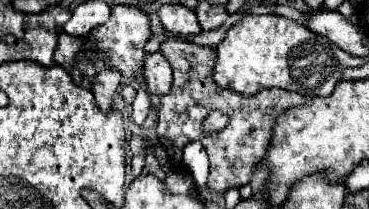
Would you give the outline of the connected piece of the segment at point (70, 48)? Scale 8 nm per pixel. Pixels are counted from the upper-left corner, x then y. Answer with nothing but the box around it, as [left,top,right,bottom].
[55,32,87,72]

